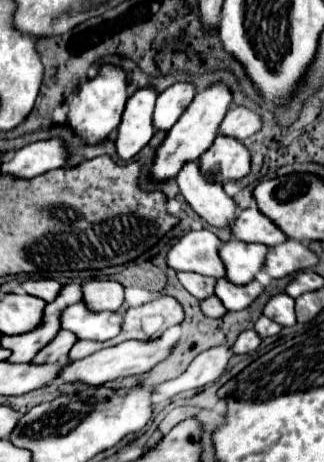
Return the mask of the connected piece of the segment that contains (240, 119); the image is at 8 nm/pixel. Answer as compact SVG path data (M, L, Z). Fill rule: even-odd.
M238 106L238 108L230 110L224 116L224 120L222 120L220 128L218 128L218 134L230 136L230 138L236 138L236 140L242 142L244 138L248 138L254 132L258 132L260 126L262 126L262 122L260 122L256 112L250 112L248 108Z

